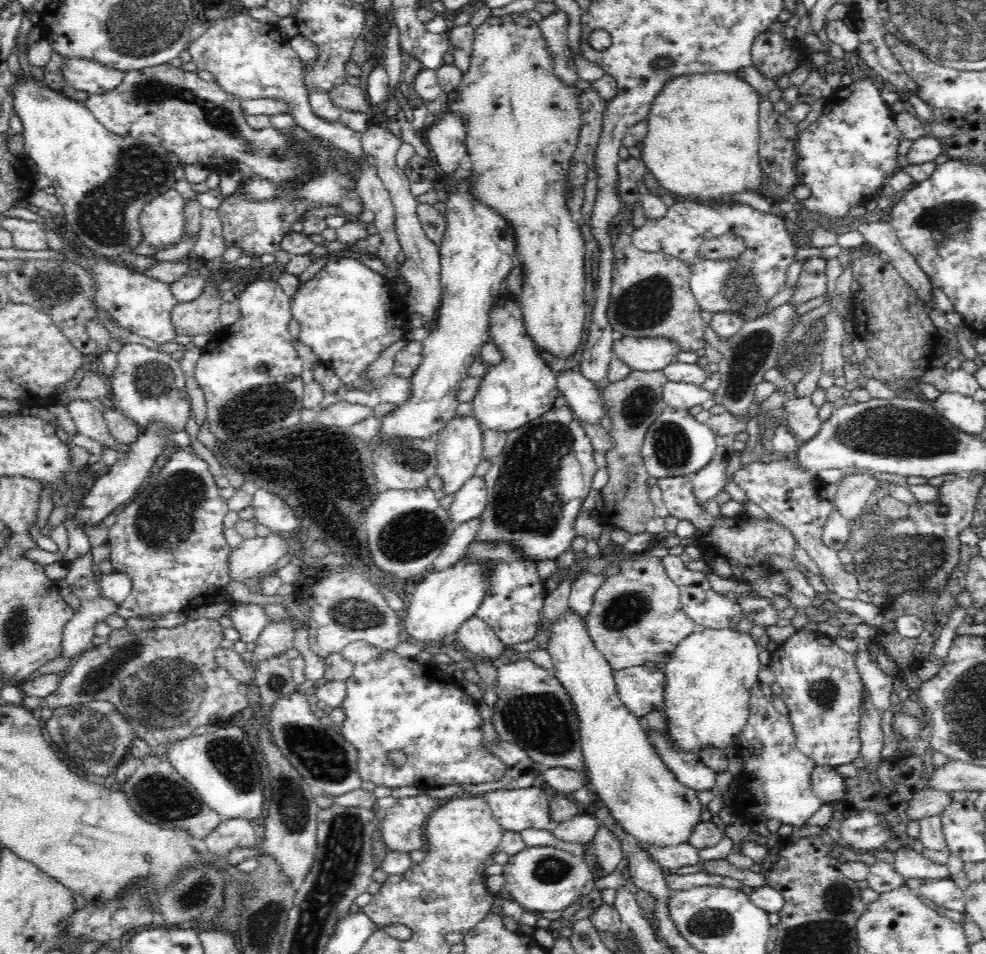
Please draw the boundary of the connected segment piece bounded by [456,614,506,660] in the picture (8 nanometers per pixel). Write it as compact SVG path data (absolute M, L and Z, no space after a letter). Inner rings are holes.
M478 615L470 617L468 621L464 621L457 630L458 638L456 642L460 642L468 652L478 654L482 660L484 658L499 658L506 644Z

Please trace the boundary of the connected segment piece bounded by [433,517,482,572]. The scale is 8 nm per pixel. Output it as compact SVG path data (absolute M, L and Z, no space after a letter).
M480 517L467 520L461 525L457 525L448 539L446 546L442 547L440 556L434 560L433 572L444 570L444 568L456 564L456 562L458 562L458 560L465 554L468 548L468 543L474 539L476 532L480 530L480 526L482 526L482 519L480 519Z

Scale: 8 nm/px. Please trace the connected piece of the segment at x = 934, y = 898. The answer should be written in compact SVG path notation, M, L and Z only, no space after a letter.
M952 879L926 880L916 892L931 905L945 907L955 912L965 913L963 891L956 886Z

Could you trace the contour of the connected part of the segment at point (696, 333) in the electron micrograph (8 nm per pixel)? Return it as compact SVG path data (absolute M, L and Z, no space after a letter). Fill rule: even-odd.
M618 230L613 239L614 266L612 288L608 303L607 319L613 330L624 337L667 338L677 342L682 352L697 352L705 348L704 322L700 317L699 304L690 288L691 272L689 265L674 255L660 252L646 252L634 246L631 236Z

